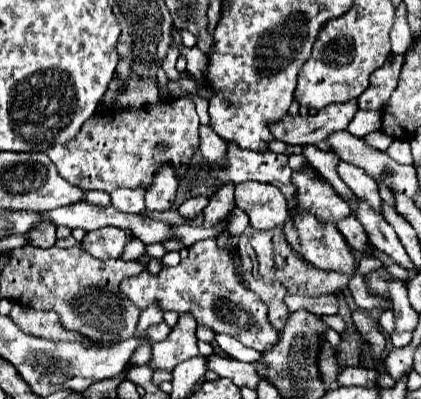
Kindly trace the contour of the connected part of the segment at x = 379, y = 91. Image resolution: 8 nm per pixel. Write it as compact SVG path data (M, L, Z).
M394 55L378 71L374 71L374 75L370 77L370 87L358 97L360 109L382 111L386 107L386 103L398 83L402 63L404 63L404 55Z

